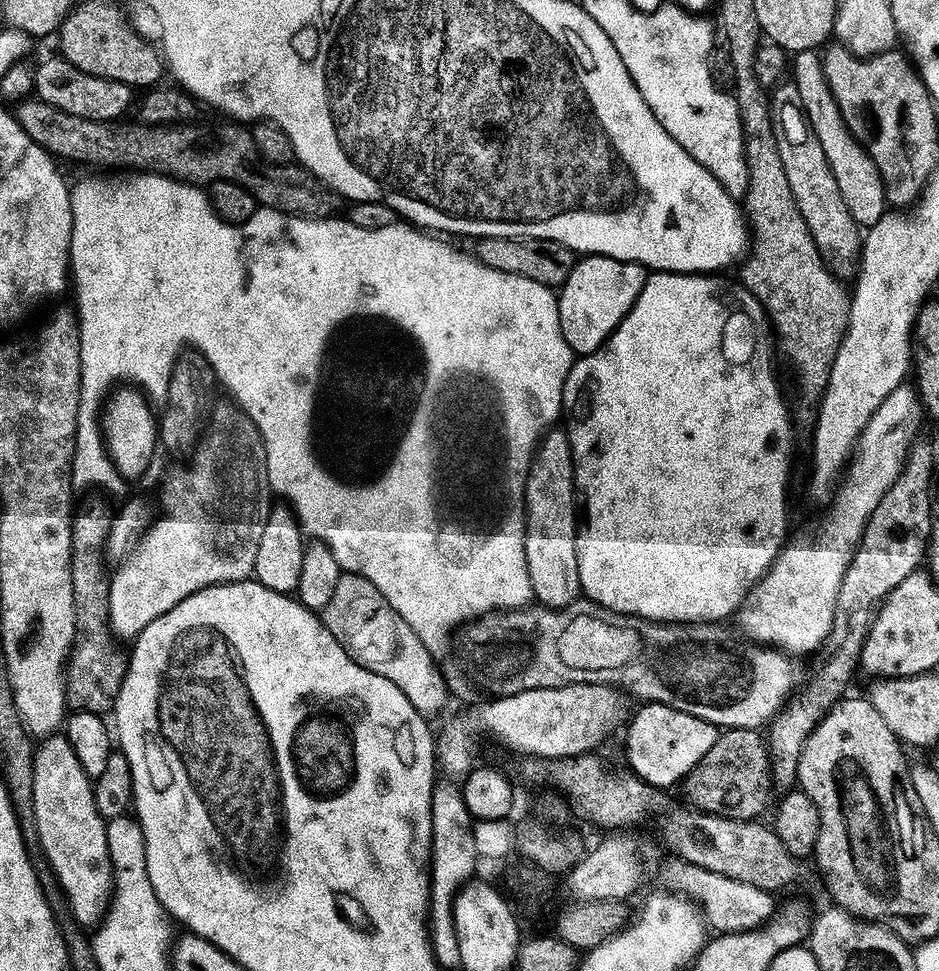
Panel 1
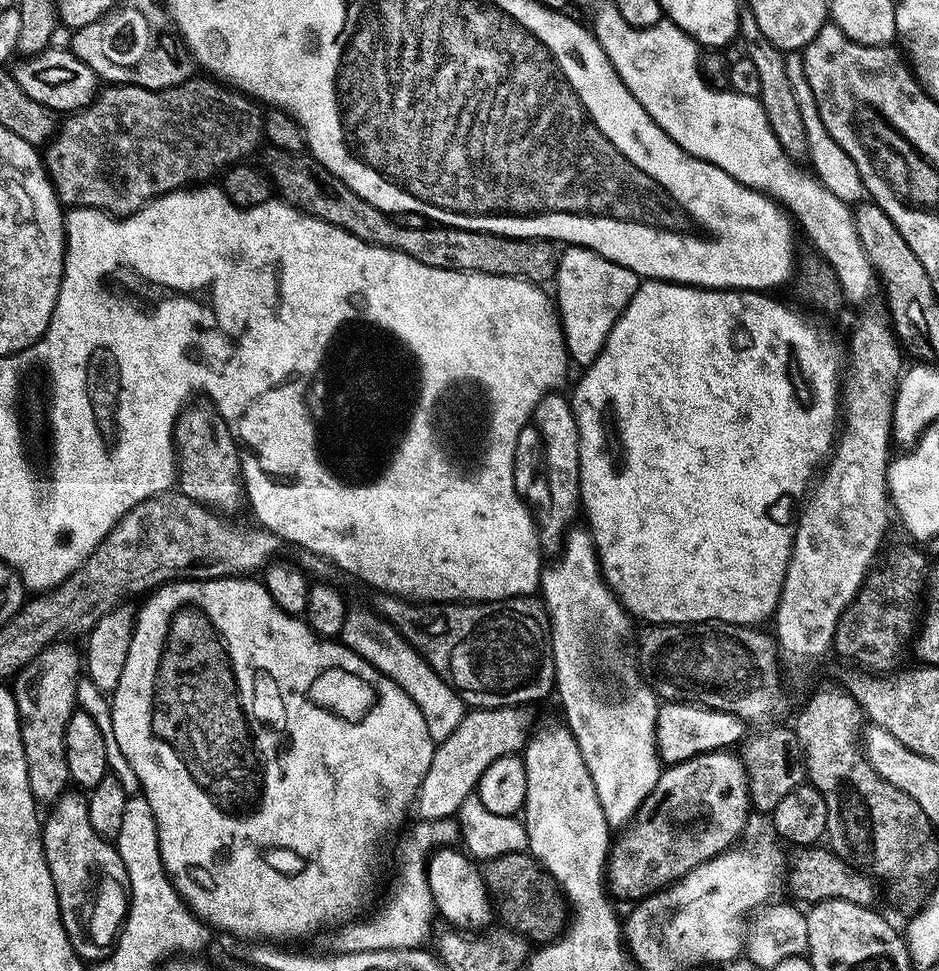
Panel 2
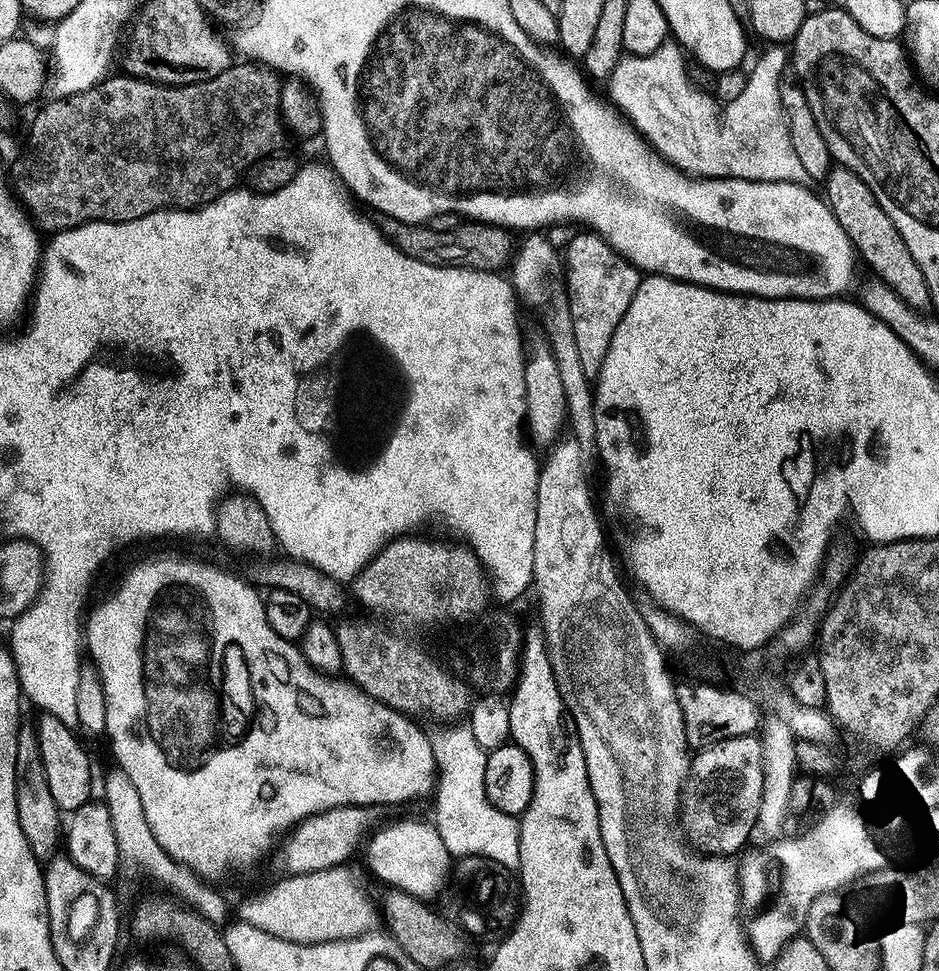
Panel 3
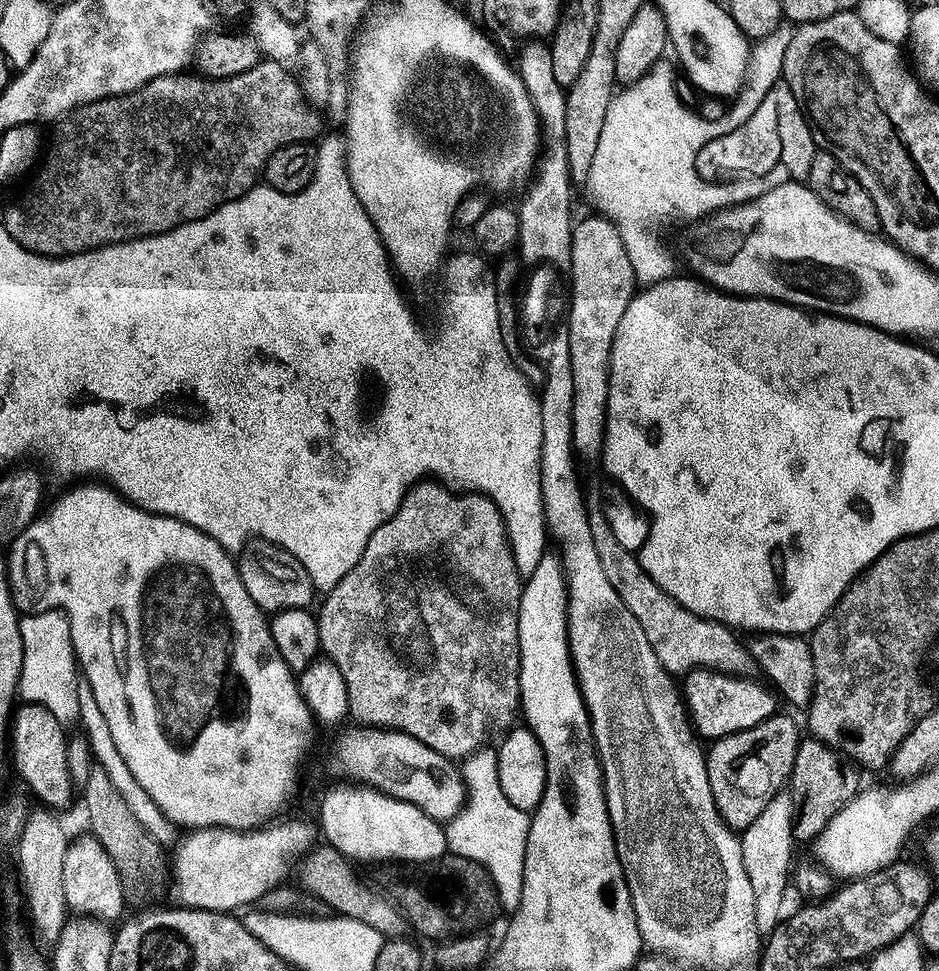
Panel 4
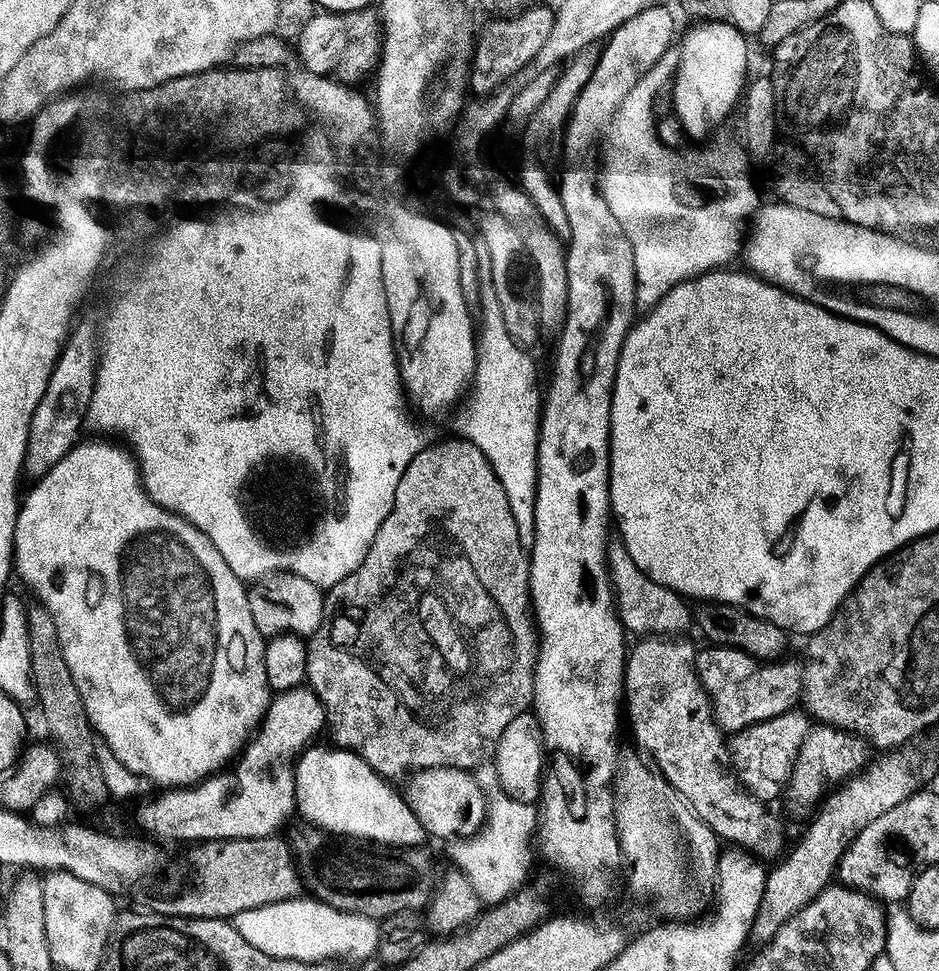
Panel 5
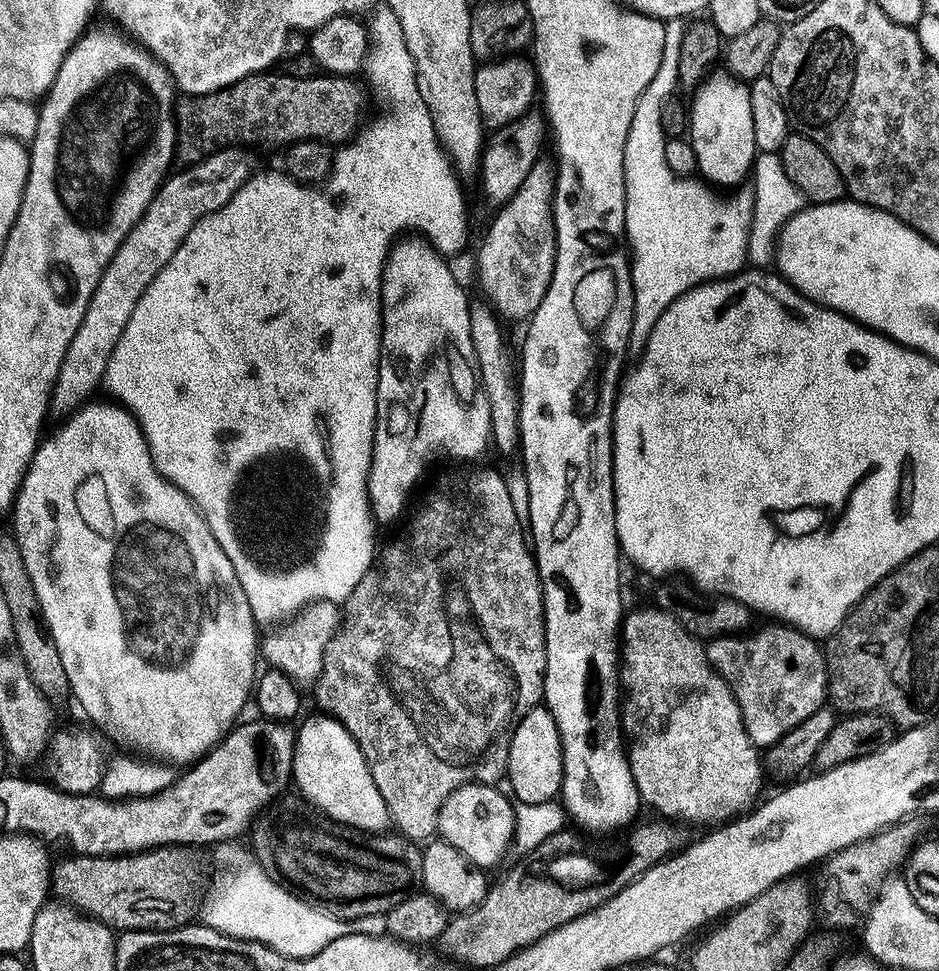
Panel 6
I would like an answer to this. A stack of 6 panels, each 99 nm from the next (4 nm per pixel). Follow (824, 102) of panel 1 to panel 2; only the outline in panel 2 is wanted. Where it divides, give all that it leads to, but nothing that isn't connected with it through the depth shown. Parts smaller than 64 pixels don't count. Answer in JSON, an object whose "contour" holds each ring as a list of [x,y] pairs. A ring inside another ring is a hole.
{"contour":[[[801,51],[789,52],[785,55],[786,74],[789,75],[790,86],[794,90],[794,99],[798,104],[798,111],[802,118],[802,125],[805,126],[806,146],[808,147],[806,158],[812,162],[811,171],[820,180],[822,186],[830,190],[835,197],[849,206],[855,206],[865,199],[866,193],[862,174],[858,174],[858,166],[834,138],[830,138],[830,130],[822,126],[822,118],[818,114],[818,106],[814,102],[814,94],[810,90],[810,84],[806,82],[805,64]]]}

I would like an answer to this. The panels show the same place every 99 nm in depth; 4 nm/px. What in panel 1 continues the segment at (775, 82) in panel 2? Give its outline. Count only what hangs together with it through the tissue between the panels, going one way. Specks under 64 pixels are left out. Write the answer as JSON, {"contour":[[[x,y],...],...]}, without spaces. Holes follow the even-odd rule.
{"contour":[[[782,82],[773,87],[769,97],[772,137],[778,147],[778,156],[786,173],[790,192],[794,194],[795,204],[811,231],[821,256],[825,257],[833,271],[839,272],[844,262],[855,261],[862,246],[862,232],[842,198],[821,140],[811,132],[801,106],[801,95],[793,82]]]}

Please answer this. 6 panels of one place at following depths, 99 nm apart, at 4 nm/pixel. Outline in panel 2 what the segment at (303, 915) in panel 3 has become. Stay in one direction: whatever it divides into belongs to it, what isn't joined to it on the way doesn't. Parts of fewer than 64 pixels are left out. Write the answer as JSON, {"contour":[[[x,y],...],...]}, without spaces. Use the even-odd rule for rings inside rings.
{"contour":[[[448,817],[446,819],[436,819],[436,820],[423,820],[417,821],[416,826],[410,831],[406,838],[402,842],[402,854],[400,856],[402,860],[402,866],[400,868],[400,880],[394,890],[394,894],[391,896],[390,900],[387,902],[386,906],[379,912],[378,916],[375,919],[368,919],[363,921],[364,919],[360,918],[357,920],[349,921],[346,925],[343,925],[341,928],[335,929],[335,932],[330,938],[330,946],[329,948],[333,953],[362,953],[366,950],[380,950],[380,949],[412,949],[412,948],[421,948],[425,947],[433,937],[434,931],[432,932],[432,922],[434,918],[436,919],[437,910],[436,910],[436,903],[433,900],[433,892],[430,890],[429,880],[426,875],[426,866],[425,864],[428,861],[428,858],[435,851],[440,847],[453,847],[457,845],[461,841],[461,834],[460,834],[460,825],[459,821],[455,817]]]}

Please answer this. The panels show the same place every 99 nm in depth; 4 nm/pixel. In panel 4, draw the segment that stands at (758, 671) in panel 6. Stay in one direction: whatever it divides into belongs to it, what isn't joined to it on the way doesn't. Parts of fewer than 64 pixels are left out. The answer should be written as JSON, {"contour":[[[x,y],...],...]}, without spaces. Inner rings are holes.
{"contour":[[[694,668],[683,674],[682,681],[682,700],[687,715],[688,712],[692,715],[692,724],[697,728],[695,731],[701,737],[704,735],[708,742],[758,726],[758,722],[770,718],[777,711],[773,698],[768,694],[769,689],[763,683],[755,684],[752,678],[743,675],[728,675],[710,668]]]}

